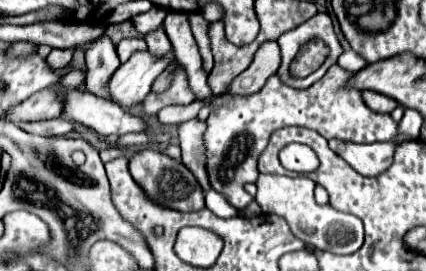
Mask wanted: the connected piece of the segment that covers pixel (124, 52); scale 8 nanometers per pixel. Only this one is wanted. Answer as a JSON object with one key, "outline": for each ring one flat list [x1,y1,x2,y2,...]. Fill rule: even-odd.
{"outline":[[124,38,116,48,118,48,120,60,126,62,136,50,144,50,144,40,142,38]]}

